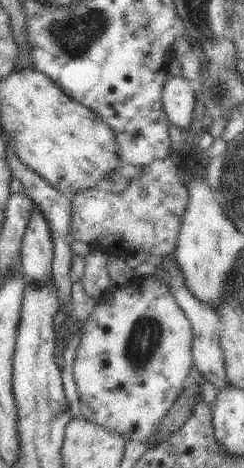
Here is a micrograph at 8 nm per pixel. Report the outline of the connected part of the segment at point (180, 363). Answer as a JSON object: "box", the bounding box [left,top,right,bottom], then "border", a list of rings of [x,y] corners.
{"box":[74,269,195,443],"border":[[[159,269],[159,273],[153,277],[140,278],[138,281],[131,283],[128,286],[116,287],[107,295],[104,301],[101,301],[91,319],[87,321],[87,325],[82,330],[82,337],[80,346],[76,351],[76,360],[74,362],[74,375],[76,377],[76,384],[78,386],[78,396],[81,402],[82,414],[89,421],[99,423],[103,427],[107,427],[117,433],[121,433],[127,441],[134,440],[141,443],[151,443],[151,439],[159,433],[163,421],[167,419],[167,415],[174,409],[177,401],[182,397],[184,391],[191,383],[189,373],[195,369],[195,355],[194,355],[194,322],[191,321],[187,315],[186,310],[183,309],[181,303],[175,297],[173,286],[163,269]]]}

